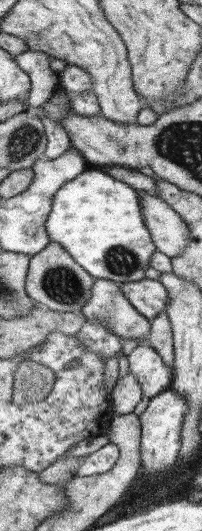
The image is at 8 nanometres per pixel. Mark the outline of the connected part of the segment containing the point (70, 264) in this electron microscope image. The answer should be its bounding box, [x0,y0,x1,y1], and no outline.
[25,242,93,312]

